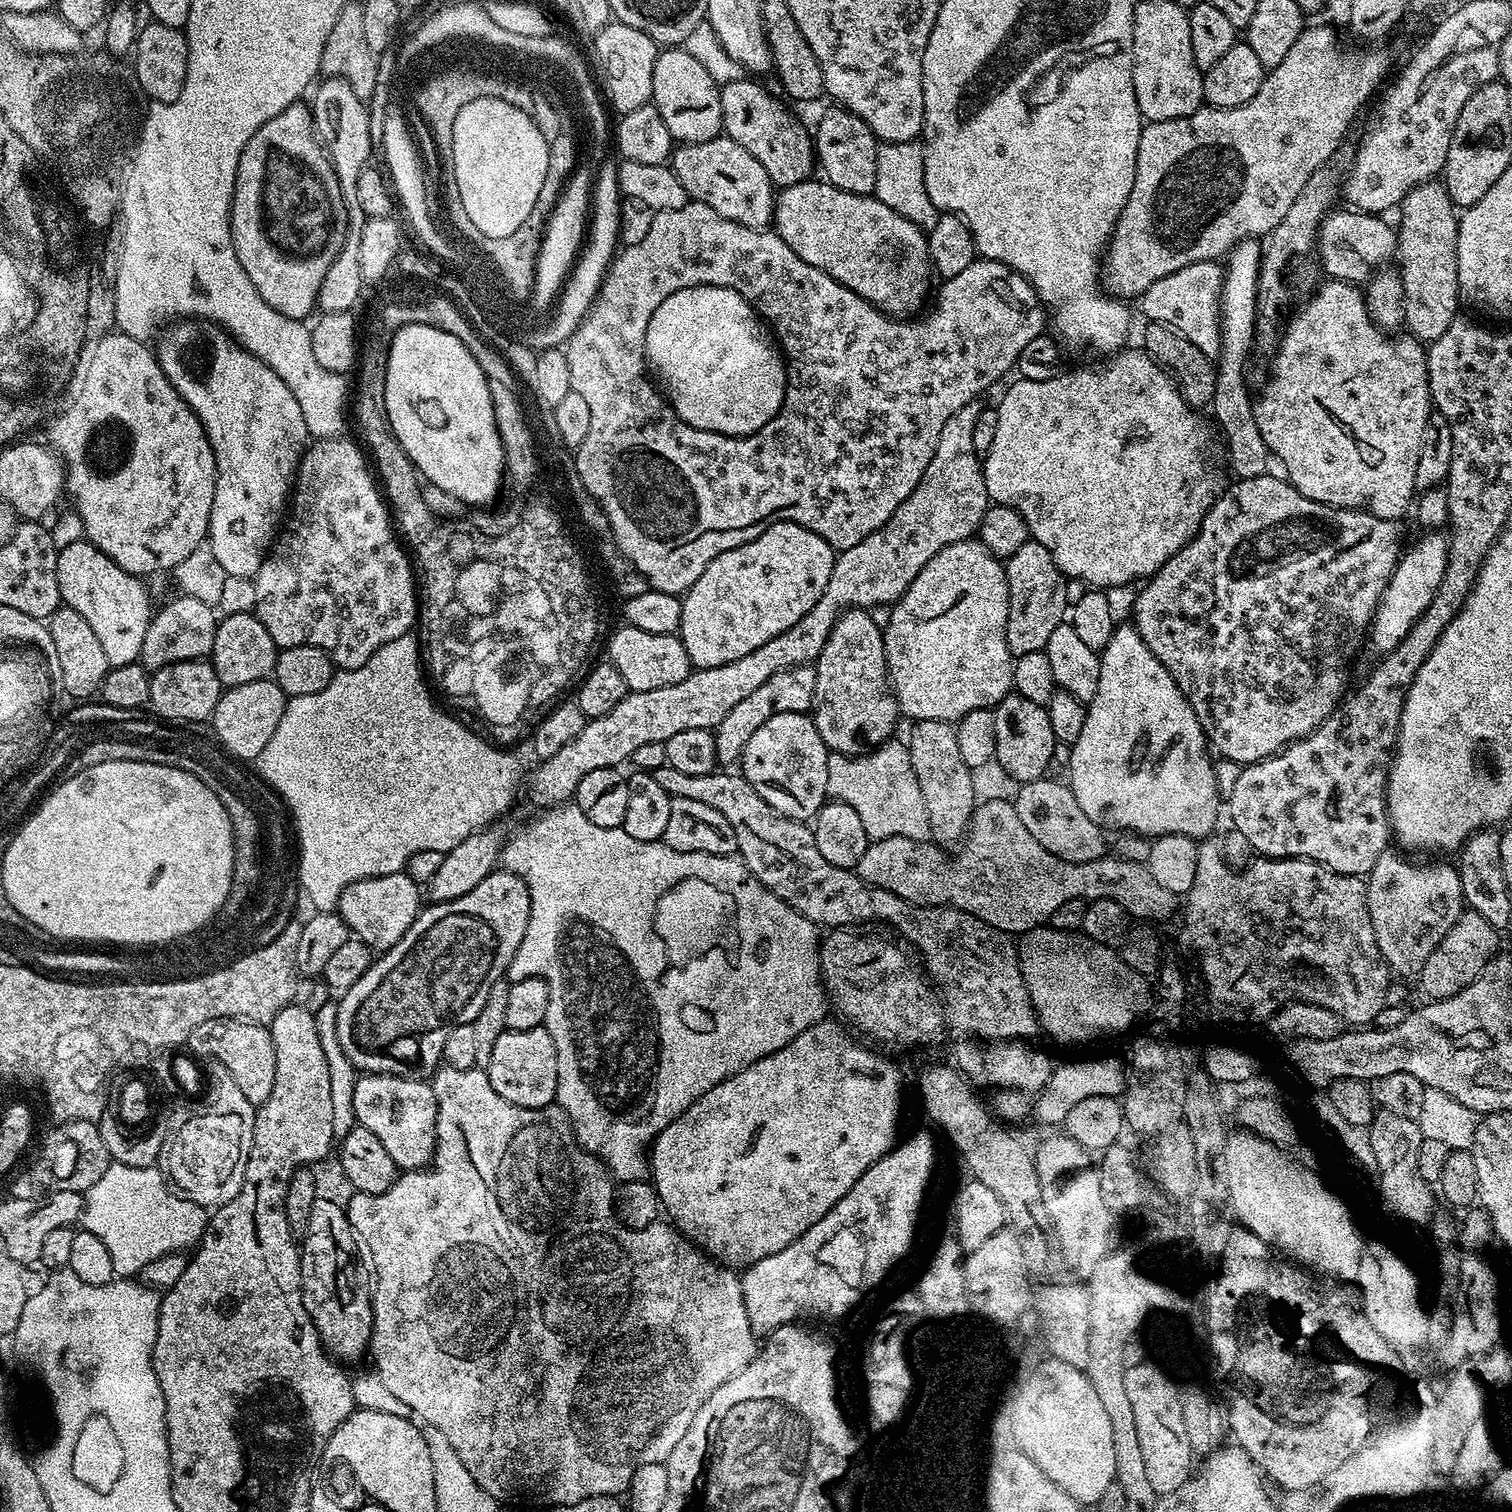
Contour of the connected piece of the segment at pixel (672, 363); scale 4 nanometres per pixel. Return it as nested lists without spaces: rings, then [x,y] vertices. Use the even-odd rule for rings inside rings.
[[[699,284],[674,290],[674,294],[666,297],[662,306],[650,314],[644,359],[680,421],[698,430],[717,432],[723,436],[749,436],[780,413],[788,381],[782,349],[752,303],[733,288],[721,284]]]

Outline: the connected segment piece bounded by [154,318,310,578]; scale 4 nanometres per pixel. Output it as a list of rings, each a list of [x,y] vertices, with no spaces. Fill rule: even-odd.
[[[180,318],[168,326],[164,333],[159,333],[160,341],[154,344],[156,361],[170,386],[174,386],[176,395],[181,396],[199,418],[216,463],[206,547],[226,576],[251,578],[259,570],[285,515],[296,468],[310,440],[306,418],[302,418],[302,406],[298,406],[298,400],[290,394],[290,386],[258,357],[236,343],[220,325],[199,318]]]

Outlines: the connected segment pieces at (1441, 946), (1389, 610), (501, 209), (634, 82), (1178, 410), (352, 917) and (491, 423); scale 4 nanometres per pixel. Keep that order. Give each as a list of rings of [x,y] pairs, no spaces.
[[[1465,910],[1450,926],[1446,938],[1434,946],[1434,954],[1426,958],[1426,966],[1422,966],[1418,977],[1420,988],[1425,992],[1429,1001],[1445,1000],[1470,986],[1474,978],[1489,964],[1493,956],[1497,955],[1496,936],[1498,930],[1477,912]]]
[[[1428,530],[1423,535],[1421,540],[1416,540],[1413,544],[1411,541],[1403,549],[1398,566],[1384,591],[1384,597],[1380,599],[1380,605],[1376,607],[1376,616],[1372,619],[1370,629],[1370,644],[1377,648],[1377,653],[1383,654],[1394,650],[1394,646],[1398,646],[1402,642],[1402,638],[1406,638],[1406,634],[1410,634],[1410,626],[1414,626],[1414,622],[1418,622],[1418,618],[1422,618],[1422,614],[1426,610],[1426,606],[1430,606],[1434,594],[1438,594],[1438,586],[1442,586],[1442,574],[1446,574],[1446,562],[1448,561],[1448,536],[1440,530]]]
[[[479,96],[458,110],[450,176],[464,191],[464,205],[472,211],[472,223],[481,237],[514,234],[526,222],[546,178],[549,143],[531,118],[509,100]]]
[[[609,22],[602,31],[596,33],[594,43],[596,43],[596,60],[600,63],[601,74],[604,75],[602,92],[607,103],[612,103],[616,114],[638,110],[638,106],[649,104],[654,86],[654,62],[658,51],[656,41],[642,30],[634,30],[634,26]]]
[[[1128,346],[1119,352],[1111,353],[1093,368],[1076,368],[1073,372],[1064,373],[1061,371],[1059,374],[1047,376],[1044,380],[1017,379],[1017,384],[1010,385],[1000,404],[998,403],[998,430],[994,433],[994,442],[990,442],[990,450],[982,460],[989,501],[1018,510],[1028,526],[1029,537],[1050,550],[1054,562],[1065,577],[1073,581],[1085,580],[1088,583],[1085,585],[1095,586],[1100,590],[1113,590],[1112,588],[1119,584],[1128,584],[1131,580],[1143,581],[1151,578],[1171,556],[1185,548],[1196,537],[1196,531],[1200,529],[1202,518],[1206,518],[1210,506],[1214,506],[1214,502],[1224,491],[1224,470],[1226,472],[1229,467],[1225,438],[1217,425],[1207,415],[1200,416],[1204,414],[1193,410],[1181,395],[1175,379],[1147,352],[1136,348]]]
[[[401,870],[385,876],[367,876],[346,885],[340,892],[338,911],[346,922],[349,933],[367,944],[369,949],[383,950],[392,947],[414,922],[422,907],[422,888]]]
[[[435,323],[401,324],[388,340],[388,361],[385,368],[385,406],[396,441],[418,466],[425,481],[433,489],[473,506],[491,505],[505,479],[503,444],[499,438],[495,414],[498,405],[492,401],[492,388],[482,366],[474,362],[474,354],[446,330]]]

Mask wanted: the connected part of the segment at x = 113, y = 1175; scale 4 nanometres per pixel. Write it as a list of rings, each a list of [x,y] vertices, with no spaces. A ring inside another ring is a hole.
[[[109,1163],[106,1172],[83,1197],[83,1231],[102,1238],[120,1278],[135,1277],[147,1263],[160,1260],[168,1253],[183,1253],[199,1244],[210,1219],[205,1205],[186,1200],[179,1192],[172,1191],[156,1166],[139,1168]]]

